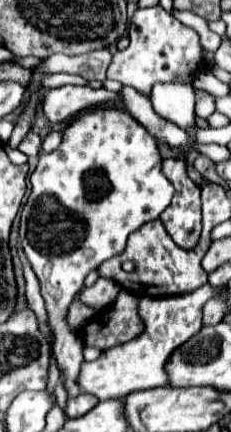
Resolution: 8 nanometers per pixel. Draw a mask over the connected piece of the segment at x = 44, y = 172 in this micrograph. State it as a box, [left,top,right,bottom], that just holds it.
[19,106,173,398]

